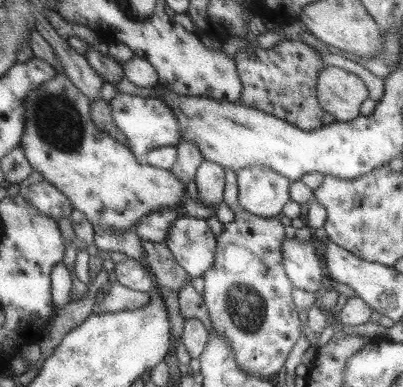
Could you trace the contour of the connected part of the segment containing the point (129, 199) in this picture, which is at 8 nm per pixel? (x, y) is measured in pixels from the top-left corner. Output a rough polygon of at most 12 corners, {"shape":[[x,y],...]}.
{"shape":[[60,73],[24,96],[33,169],[113,232],[187,193]]}

